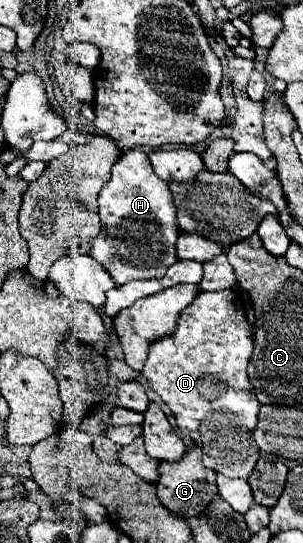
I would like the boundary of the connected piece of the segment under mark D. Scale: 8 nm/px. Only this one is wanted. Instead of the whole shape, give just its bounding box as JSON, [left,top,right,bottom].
[141,291,261,479]

